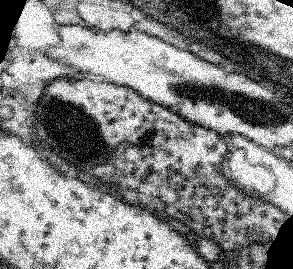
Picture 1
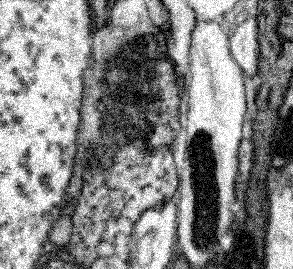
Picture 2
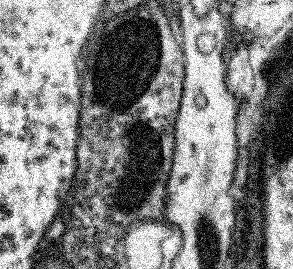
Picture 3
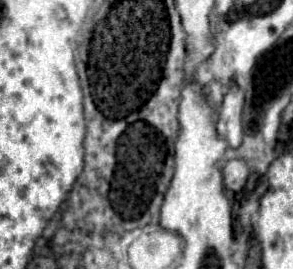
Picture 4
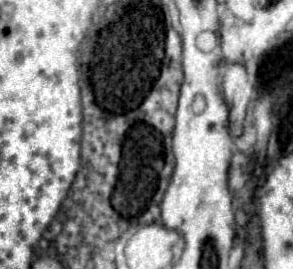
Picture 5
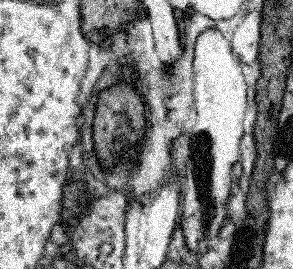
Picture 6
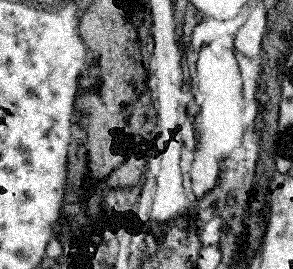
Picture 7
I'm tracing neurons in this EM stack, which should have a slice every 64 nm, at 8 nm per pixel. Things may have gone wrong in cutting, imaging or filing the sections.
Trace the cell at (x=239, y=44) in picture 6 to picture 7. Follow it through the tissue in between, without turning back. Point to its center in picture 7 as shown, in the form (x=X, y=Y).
(x=248, y=41)

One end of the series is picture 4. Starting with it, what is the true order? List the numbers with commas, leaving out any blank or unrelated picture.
4, 5, 3, 1, 2, 6, 7

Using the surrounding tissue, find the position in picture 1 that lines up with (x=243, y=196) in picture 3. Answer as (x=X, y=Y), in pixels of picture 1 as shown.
(x=237, y=64)

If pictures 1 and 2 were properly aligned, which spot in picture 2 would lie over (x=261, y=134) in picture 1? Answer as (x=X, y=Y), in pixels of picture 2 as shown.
(x=186, y=242)

